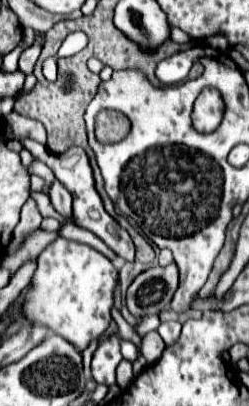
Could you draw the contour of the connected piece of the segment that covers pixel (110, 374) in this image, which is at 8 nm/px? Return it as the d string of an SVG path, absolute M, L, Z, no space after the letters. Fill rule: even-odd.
M110 336L98 344L92 356L92 376L96 384L106 384L106 386L116 384L116 366L122 360L118 342L120 342L118 336Z

